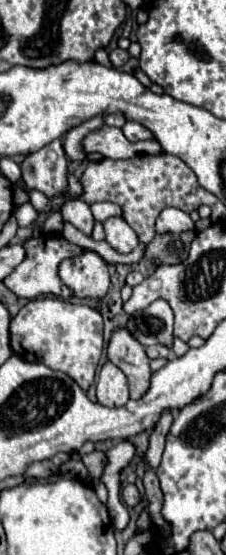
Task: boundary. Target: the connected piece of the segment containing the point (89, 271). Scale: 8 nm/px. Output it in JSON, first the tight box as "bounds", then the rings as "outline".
{"bounds":[61,252,109,298],"outline":[[[83,252],[77,258],[67,258],[61,262],[61,280],[75,292],[77,298],[103,298],[109,286],[107,262],[97,252]]]}

